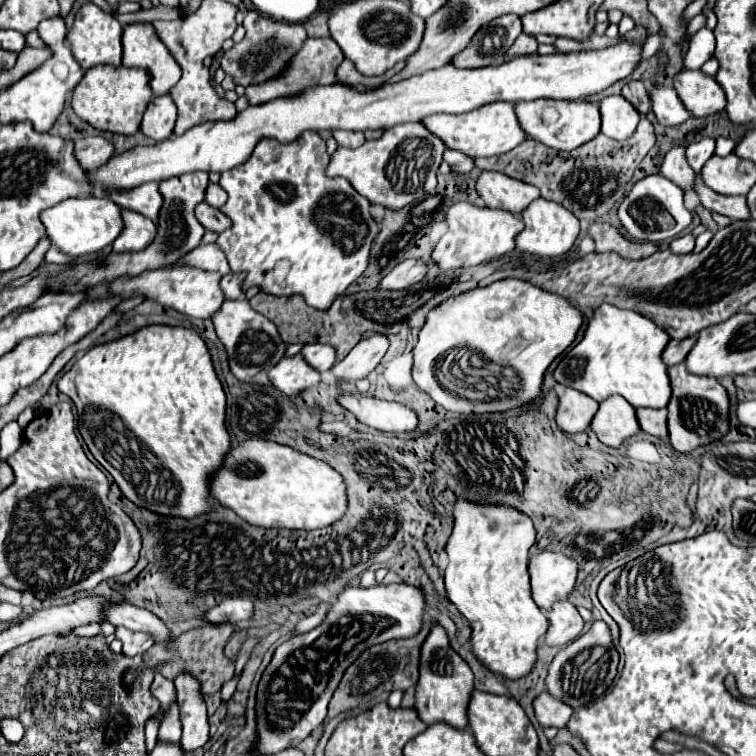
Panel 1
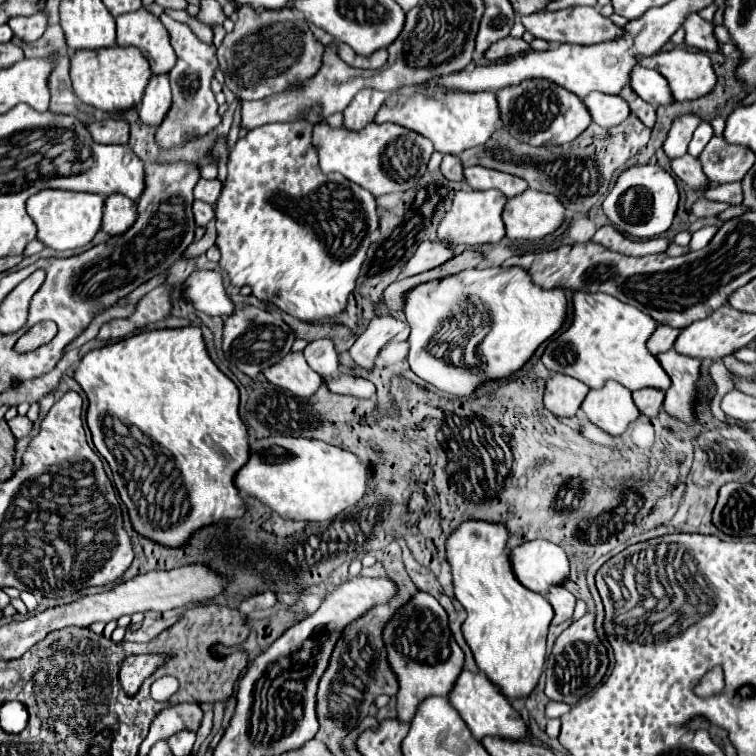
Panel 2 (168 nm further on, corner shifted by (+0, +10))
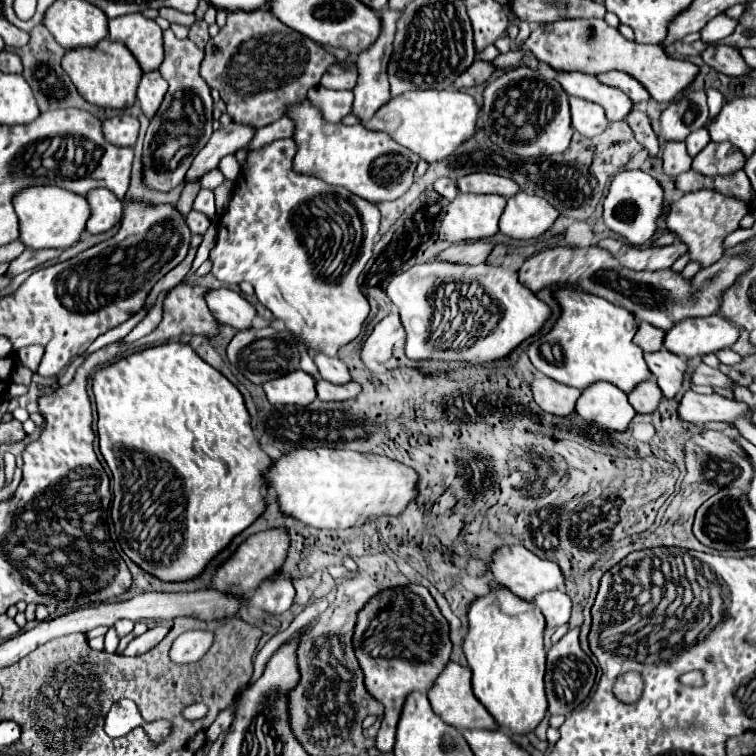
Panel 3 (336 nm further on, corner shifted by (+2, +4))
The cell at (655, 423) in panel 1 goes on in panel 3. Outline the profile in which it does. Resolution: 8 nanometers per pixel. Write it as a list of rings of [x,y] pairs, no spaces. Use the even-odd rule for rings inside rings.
[[[646,380],[642,384],[638,384],[630,394],[628,394],[628,400],[632,404],[632,408],[638,412],[638,414],[652,414],[656,410],[656,406],[660,404],[662,400],[662,390],[658,388],[656,380]]]

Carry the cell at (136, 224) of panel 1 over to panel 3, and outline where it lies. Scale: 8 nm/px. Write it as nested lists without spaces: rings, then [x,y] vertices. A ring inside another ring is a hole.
[[[106,188],[90,190],[86,200],[92,208],[92,216],[86,224],[86,230],[90,234],[100,234],[100,232],[106,232],[106,230],[114,228],[116,224],[120,224],[124,206],[110,190],[106,190]]]

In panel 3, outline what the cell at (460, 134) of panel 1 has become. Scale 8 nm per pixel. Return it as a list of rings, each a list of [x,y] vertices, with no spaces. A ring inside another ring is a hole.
[[[414,90],[404,92],[384,104],[374,118],[370,118],[364,126],[368,130],[380,130],[392,136],[402,146],[420,154],[426,162],[436,162],[454,154],[460,144],[468,142],[476,134],[476,120],[480,114],[480,106],[476,100],[462,90]]]

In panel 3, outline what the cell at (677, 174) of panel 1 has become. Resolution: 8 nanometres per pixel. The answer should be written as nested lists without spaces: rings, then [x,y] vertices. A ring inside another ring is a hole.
[[[686,90],[660,116],[660,144],[682,142],[694,128],[702,128],[708,120],[706,92]]]

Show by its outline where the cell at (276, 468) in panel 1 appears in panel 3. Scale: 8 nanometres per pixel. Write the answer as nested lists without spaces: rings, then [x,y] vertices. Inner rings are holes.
[[[296,448],[282,454],[272,462],[268,472],[264,472],[266,488],[276,492],[278,506],[282,514],[292,516],[314,528],[350,528],[356,518],[364,514],[366,518],[382,514],[400,514],[406,504],[416,496],[416,472],[408,466],[394,462],[378,454],[360,454],[360,452],[340,452],[336,448]]]

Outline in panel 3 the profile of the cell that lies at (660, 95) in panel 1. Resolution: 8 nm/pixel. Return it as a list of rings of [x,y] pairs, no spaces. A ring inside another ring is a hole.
[[[606,72],[606,74],[598,74],[598,78],[604,84],[608,84],[608,86],[620,88],[634,104],[650,100],[648,90],[644,90],[644,86],[640,86],[640,82],[636,82],[636,78],[632,78],[630,74],[624,74],[624,72]]]

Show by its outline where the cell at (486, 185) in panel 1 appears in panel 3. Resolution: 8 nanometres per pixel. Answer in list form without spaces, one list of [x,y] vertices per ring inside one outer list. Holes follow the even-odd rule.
[[[484,172],[458,178],[458,190],[472,192],[472,194],[500,194],[504,198],[510,198],[520,192],[514,180],[508,180],[496,174],[484,174]]]

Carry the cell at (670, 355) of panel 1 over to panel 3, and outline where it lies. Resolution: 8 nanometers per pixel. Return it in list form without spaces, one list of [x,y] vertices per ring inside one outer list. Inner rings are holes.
[[[640,322],[638,324],[638,332],[634,336],[634,342],[644,350],[644,352],[656,352],[664,346],[664,336],[666,332],[652,326],[652,324],[646,324],[646,322]]]

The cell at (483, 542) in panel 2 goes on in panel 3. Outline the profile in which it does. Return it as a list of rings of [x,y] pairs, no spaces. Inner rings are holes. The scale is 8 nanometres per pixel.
[[[496,586],[486,596],[474,598],[468,608],[468,632],[462,648],[472,670],[474,694],[490,710],[500,728],[512,734],[534,730],[548,708],[544,694],[544,626],[544,614],[504,586]]]

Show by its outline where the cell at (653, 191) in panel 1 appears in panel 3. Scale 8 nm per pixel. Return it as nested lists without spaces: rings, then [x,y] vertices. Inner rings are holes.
[[[622,170],[614,176],[610,190],[604,198],[604,222],[606,226],[626,238],[634,246],[642,246],[658,232],[658,220],[662,216],[664,190],[656,178],[642,170]]]

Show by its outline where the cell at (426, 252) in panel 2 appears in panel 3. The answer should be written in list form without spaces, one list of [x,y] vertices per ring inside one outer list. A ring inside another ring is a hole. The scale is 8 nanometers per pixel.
[[[474,242],[474,244],[454,244],[450,248],[446,248],[444,252],[440,252],[438,256],[434,256],[432,260],[442,260],[442,262],[450,262],[450,264],[478,264],[484,262],[486,256],[490,254],[492,244],[486,242]]]

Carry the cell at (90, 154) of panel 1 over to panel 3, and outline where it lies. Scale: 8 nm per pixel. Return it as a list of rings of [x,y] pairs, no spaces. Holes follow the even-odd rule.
[[[116,116],[104,120],[102,134],[114,146],[134,146],[138,138],[138,120],[132,116]]]

